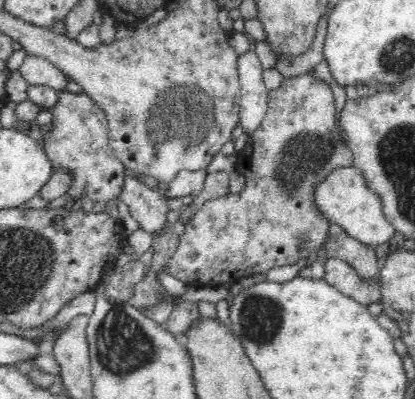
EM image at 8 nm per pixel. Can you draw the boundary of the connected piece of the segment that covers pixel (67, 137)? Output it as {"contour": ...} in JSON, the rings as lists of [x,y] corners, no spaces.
{"contour":[[[66,91],[59,92],[59,101],[53,109],[49,110],[53,111],[53,127],[43,135],[41,144],[43,144],[45,156],[51,162],[53,171],[66,171],[70,175],[70,188],[66,191],[66,194],[76,200],[79,198],[91,199],[97,207],[101,207],[111,199],[119,198],[128,170],[109,148],[107,119],[105,119],[103,110],[85,93],[73,94]]]}

